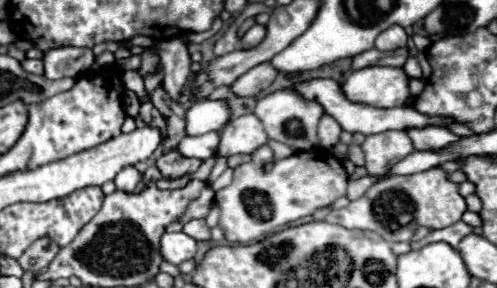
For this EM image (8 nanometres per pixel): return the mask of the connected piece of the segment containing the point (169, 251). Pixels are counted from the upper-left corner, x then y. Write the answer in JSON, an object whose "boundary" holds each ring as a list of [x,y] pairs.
{"boundary":[[[184,231],[162,235],[162,257],[174,265],[192,259],[196,255],[196,249],[198,249],[198,241],[188,237]]]}

